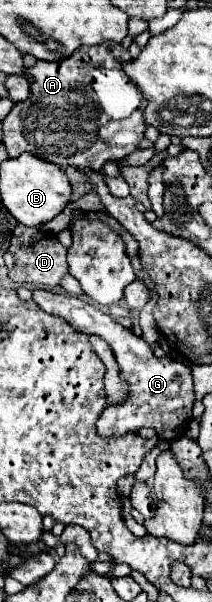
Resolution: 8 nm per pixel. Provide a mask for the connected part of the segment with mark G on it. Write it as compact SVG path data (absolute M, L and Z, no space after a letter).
M34 289L32 299L46 313L66 319L78 331L88 333L88 335L90 333L98 335L114 351L114 357L120 365L120 377L128 385L128 395L122 403L106 405L106 409L100 413L96 421L98 435L110 439L110 437L122 437L128 431L138 433L142 427L150 427L164 441L174 441L174 439L184 437L188 423L192 421L192 405L194 405L192 373L184 363L168 359L168 357L156 357L154 347L142 335L134 335L132 331L122 327L118 321L114 321L108 313L104 313L102 309L90 303L84 303L84 299L80 297Z

